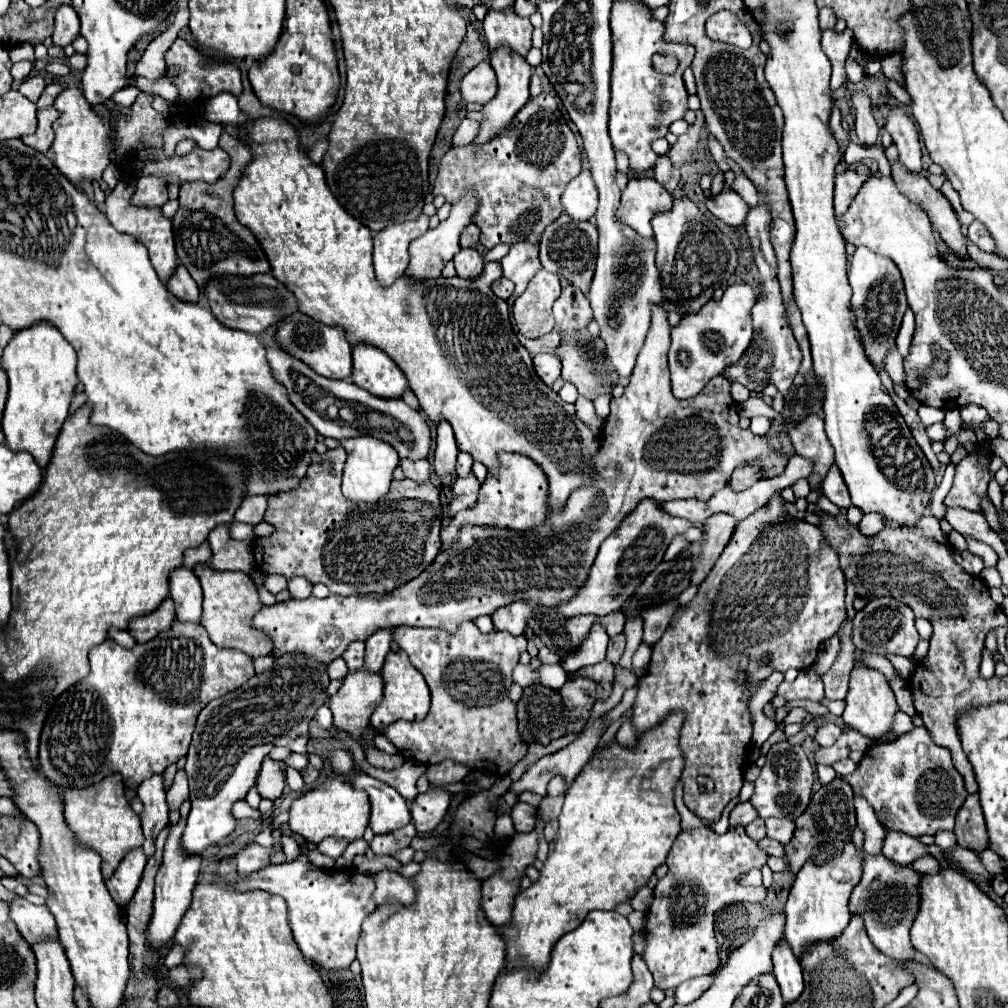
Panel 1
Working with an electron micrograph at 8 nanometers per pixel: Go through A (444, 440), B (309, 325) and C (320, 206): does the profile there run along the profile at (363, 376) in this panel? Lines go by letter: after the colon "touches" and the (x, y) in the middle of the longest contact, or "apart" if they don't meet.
A: apart
B: touches (351, 361)
C: touches (388, 356)

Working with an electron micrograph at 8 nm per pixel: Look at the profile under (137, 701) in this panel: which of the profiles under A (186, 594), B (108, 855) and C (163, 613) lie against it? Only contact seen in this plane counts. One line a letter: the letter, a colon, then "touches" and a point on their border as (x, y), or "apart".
A: touches (187, 621)
B: touches (98, 783)
C: touches (157, 635)

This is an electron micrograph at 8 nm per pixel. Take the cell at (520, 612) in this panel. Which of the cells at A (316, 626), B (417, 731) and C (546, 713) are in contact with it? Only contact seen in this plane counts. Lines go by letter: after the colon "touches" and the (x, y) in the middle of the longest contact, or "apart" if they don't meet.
A: touches (514, 601)
B: touches (509, 632)
C: apart

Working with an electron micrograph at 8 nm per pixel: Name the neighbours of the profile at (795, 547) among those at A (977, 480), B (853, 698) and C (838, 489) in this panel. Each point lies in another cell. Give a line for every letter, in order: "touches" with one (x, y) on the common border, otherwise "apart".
A: apart
B: apart
C: apart

